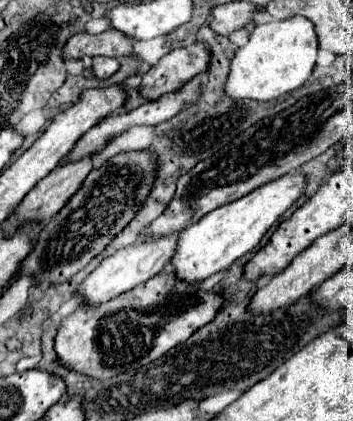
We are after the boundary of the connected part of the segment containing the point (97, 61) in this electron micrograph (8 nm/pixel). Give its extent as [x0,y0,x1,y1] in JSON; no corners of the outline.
[91,57,119,79]

